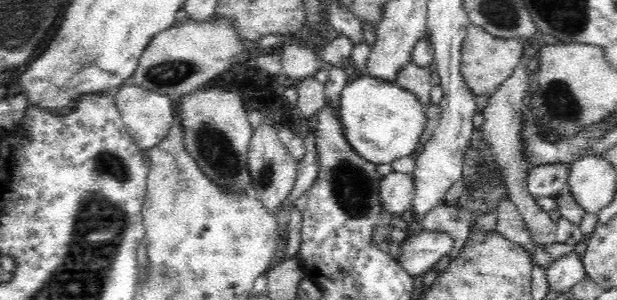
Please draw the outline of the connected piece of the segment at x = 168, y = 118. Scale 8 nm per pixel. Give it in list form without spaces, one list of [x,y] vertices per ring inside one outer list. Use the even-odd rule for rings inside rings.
[[[124,84],[117,89],[114,101],[121,112],[125,129],[143,150],[148,151],[165,139],[174,118],[173,98],[159,95],[138,85]]]

